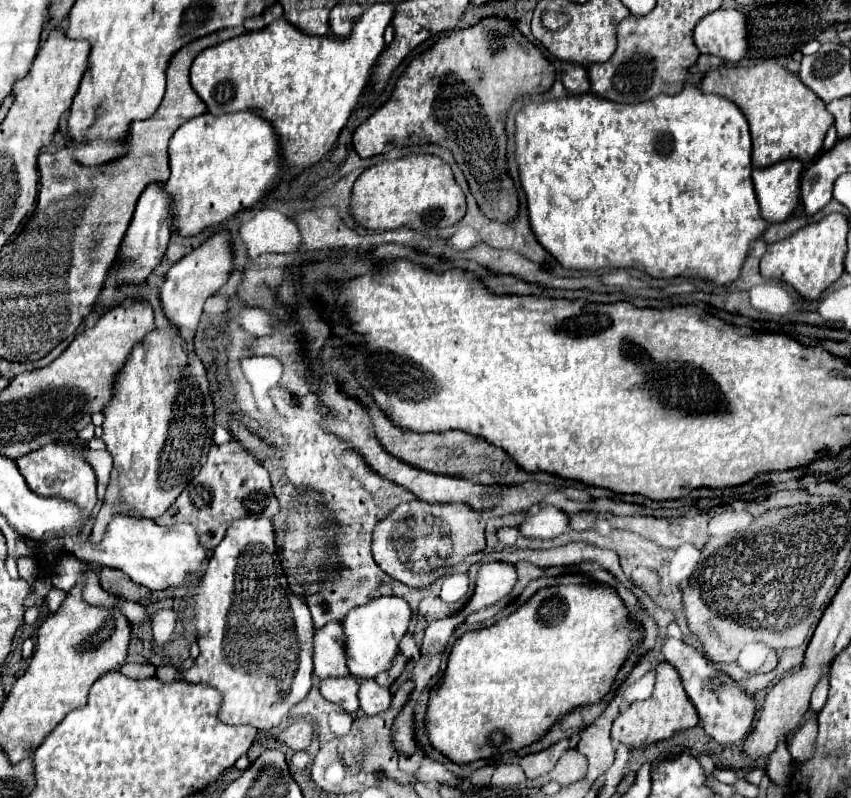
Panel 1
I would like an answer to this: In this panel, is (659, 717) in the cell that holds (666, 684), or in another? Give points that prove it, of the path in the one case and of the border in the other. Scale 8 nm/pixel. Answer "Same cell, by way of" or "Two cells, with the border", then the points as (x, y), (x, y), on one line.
Same cell, by way of (663, 701)

